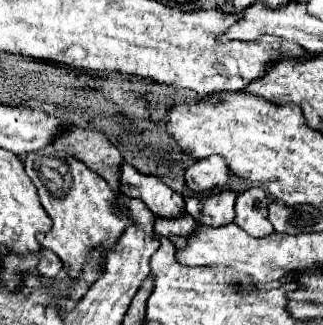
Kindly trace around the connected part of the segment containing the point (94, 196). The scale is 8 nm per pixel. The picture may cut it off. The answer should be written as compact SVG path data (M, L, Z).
M51 149L49 157L23 159L23 167L25 167L25 173L31 177L33 185L37 187L43 209L53 221L51 231L39 233L37 241L41 247L59 255L67 275L75 277L75 273L83 269L83 261L87 261L87 253L93 247L105 245L109 253L119 233L123 233L123 229L131 225L131 219L125 215L127 209L123 205L121 207L113 205L111 199L115 199L115 195L111 193L107 182L77 157Z

